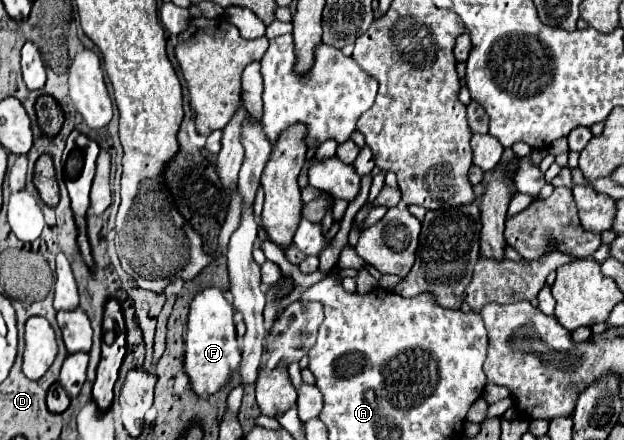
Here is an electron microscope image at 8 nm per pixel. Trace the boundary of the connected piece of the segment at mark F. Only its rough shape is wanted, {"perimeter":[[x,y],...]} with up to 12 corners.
{"perimeter":[[220,288],[190,304],[184,370],[206,398],[240,364]]}

